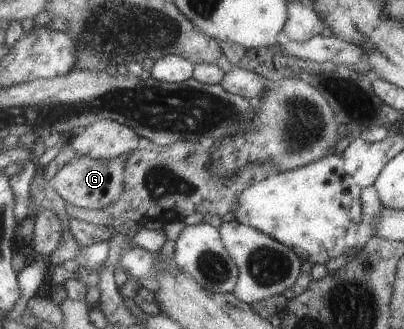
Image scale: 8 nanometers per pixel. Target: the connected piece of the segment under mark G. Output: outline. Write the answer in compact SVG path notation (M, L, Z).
M132 153L119 155L115 159L103 159L87 157L81 154L75 155L61 169L58 169L51 179L51 190L68 203L85 207L87 209L105 209L116 203L125 189L125 163Z

